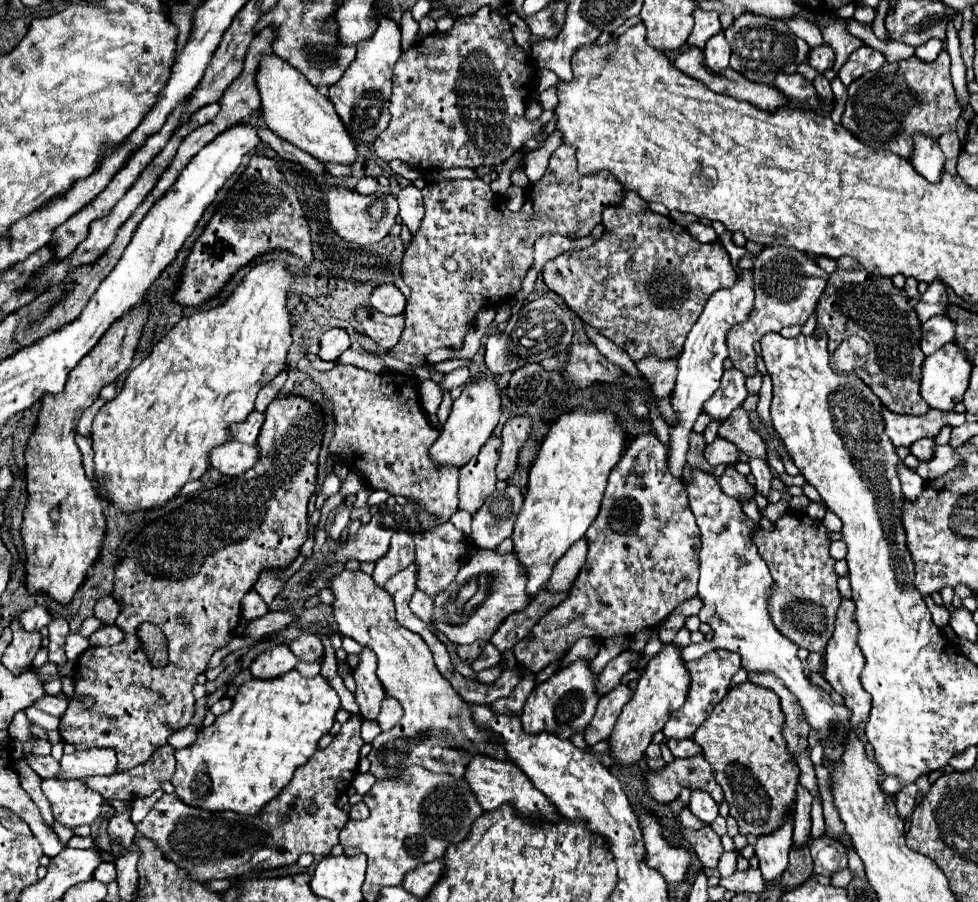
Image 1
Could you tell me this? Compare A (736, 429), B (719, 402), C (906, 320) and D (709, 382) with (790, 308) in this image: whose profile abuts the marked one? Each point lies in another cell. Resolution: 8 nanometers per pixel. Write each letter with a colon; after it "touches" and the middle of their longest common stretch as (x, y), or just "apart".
A: apart
B: touches (740, 371)
C: touches (823, 292)
D: touches (747, 315)

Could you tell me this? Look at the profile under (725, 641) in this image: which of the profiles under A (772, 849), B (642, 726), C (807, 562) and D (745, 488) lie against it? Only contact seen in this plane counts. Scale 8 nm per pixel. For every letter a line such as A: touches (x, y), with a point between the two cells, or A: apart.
A: apart
B: touches (681, 659)
C: touches (770, 593)
D: touches (724, 492)

